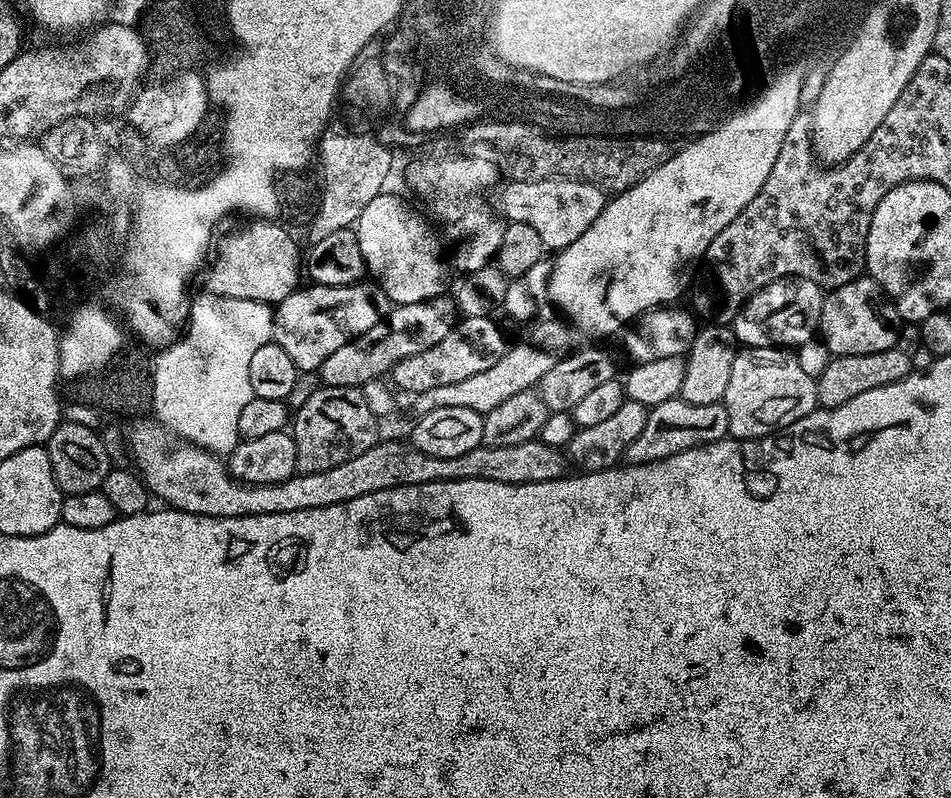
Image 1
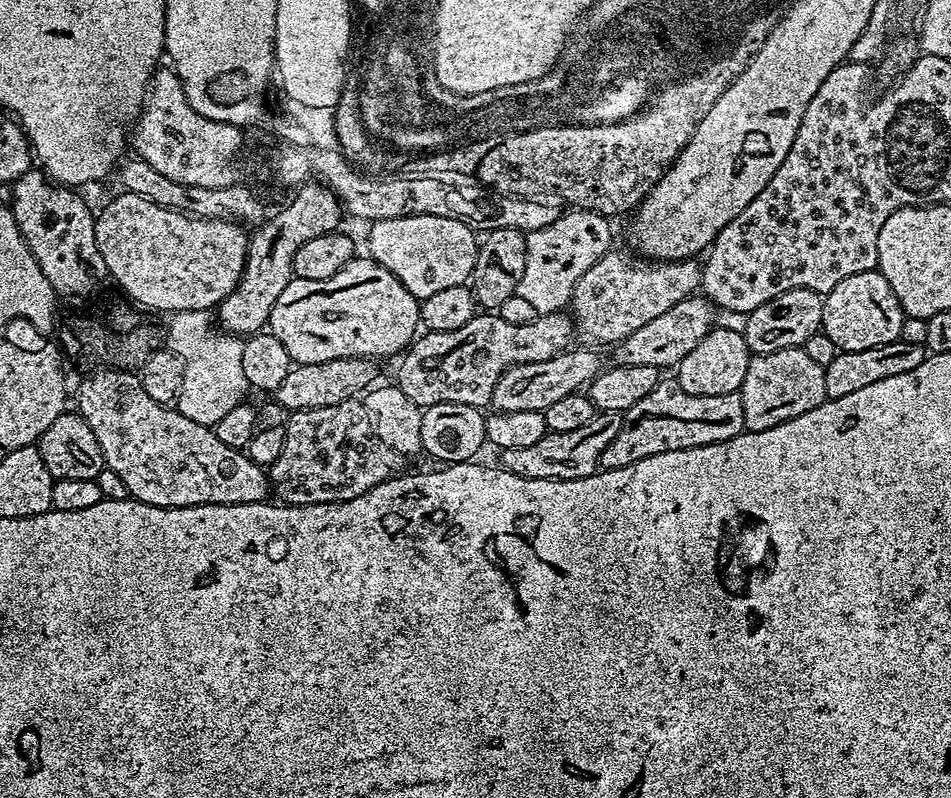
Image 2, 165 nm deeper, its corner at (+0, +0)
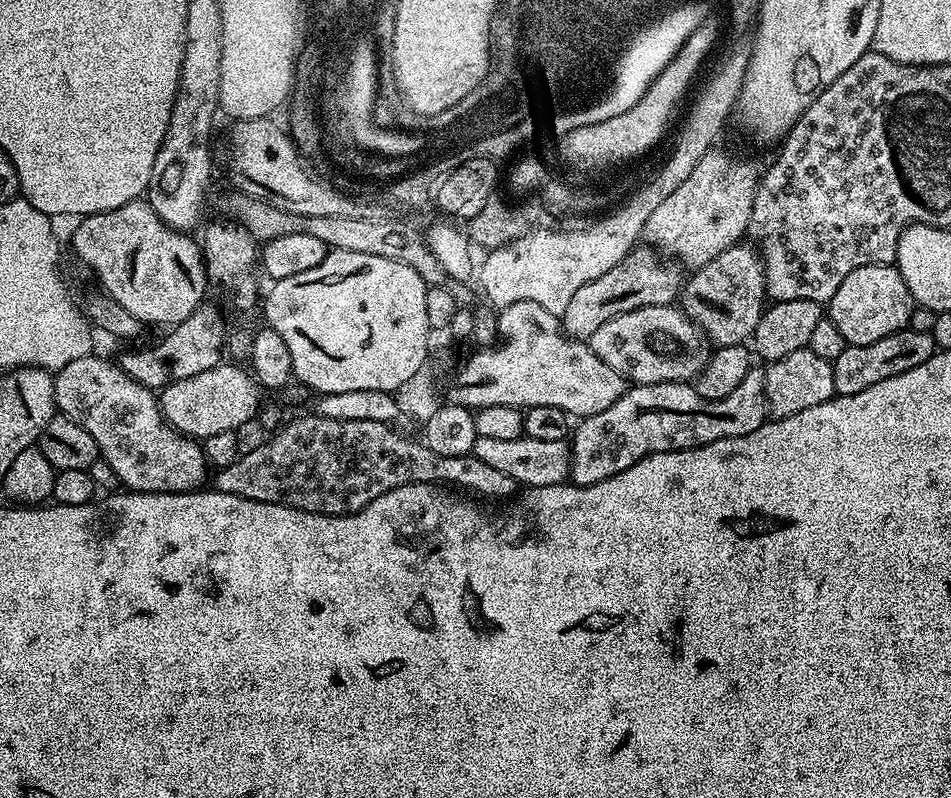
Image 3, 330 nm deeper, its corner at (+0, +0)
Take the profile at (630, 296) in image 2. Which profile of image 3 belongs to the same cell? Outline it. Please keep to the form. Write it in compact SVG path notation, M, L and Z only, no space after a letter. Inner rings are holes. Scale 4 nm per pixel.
M713 146L709 152L702 154L698 166L694 166L686 182L682 182L682 186L678 186L678 190L674 190L674 194L670 194L670 198L666 198L666 202L662 202L662 206L658 206L658 210L654 210L650 218L646 218L642 233L649 245L669 248L674 255L681 256L688 270L706 266L706 262L743 241L752 223L756 186L762 175L761 165L756 165L744 156L731 156L726 149L720 147Z

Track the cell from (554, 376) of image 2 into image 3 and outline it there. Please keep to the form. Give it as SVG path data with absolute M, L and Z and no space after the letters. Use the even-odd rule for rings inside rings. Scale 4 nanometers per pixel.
M675 303L646 304L641 308L618 314L610 318L608 322L602 322L602 326L598 326L598 330L594 330L594 334L587 337L586 343L594 350L594 354L598 354L598 358L602 358L602 362L606 362L606 366L618 370L618 374L622 374L625 381L633 385L674 382L675 380L695 381L697 374L706 366L710 355L708 337L704 335L696 321Z

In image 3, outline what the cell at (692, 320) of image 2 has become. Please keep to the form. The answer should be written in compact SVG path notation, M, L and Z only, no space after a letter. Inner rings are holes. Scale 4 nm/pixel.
M739 242L735 245L733 245L732 248L727 248L724 252L718 254L716 258L711 260L710 262L706 262L706 266L702 266L701 268L695 269L691 273L692 276L688 280L688 289L685 290L683 289L682 292L682 300L684 296L684 304L682 303L682 308L683 311L687 312L689 316L692 317L693 320L696 321L697 325L702 329L703 333L705 336L708 337L709 341L713 345L716 346L723 346L725 344L744 344L745 341L747 341L747 336L748 339L755 333L756 327L758 326L758 322L760 321L760 315L763 314L764 309L766 307L766 289L764 286L764 261L757 249L753 247L751 243L748 242Z

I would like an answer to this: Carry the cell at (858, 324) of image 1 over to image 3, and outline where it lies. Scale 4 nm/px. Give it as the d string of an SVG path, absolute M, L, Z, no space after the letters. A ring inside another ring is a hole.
M871 264L842 278L842 286L838 286L831 300L827 301L826 316L834 322L834 326L838 326L845 345L866 346L870 342L878 342L878 338L886 338L886 334L907 328L913 307L913 298L896 267L891 264Z

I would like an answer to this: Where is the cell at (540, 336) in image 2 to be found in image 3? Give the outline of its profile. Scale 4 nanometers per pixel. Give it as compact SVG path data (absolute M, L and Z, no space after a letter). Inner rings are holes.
M634 247L610 270L598 274L598 278L586 282L586 286L581 286L574 293L574 298L570 298L570 303L562 314L563 331L573 338L587 338L594 334L594 330L598 330L598 326L602 326L602 322L608 322L618 314L646 304L670 304L677 299L678 288L676 292L672 284L679 282L679 274L668 268L667 262L659 256L661 253L655 247L643 247Z

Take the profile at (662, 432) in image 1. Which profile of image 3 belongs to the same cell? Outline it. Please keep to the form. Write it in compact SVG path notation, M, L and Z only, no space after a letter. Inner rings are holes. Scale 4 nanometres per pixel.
M753 366L738 382L738 387L726 398L707 400L696 393L691 383L675 380L674 382L658 382L657 384L637 384L629 387L613 405L606 406L593 416L585 416L580 424L571 429L570 451L572 461L568 467L568 480L578 486L590 486L594 482L602 482L630 466L634 466L644 456L653 456L659 452L681 452L687 448L697 448L703 444L712 444L722 438L734 438L742 434L750 434L750 430L758 430L766 422L766 405L768 399L764 394L765 369Z

